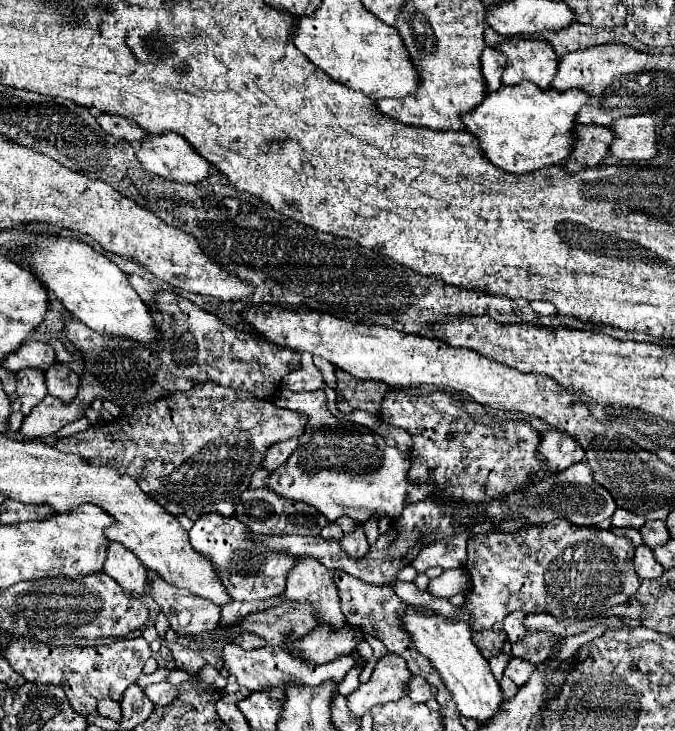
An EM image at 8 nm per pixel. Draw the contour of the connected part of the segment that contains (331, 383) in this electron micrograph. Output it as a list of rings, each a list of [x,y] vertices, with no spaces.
[[[319,356],[313,357],[314,364],[316,364],[317,368],[321,371],[322,376],[324,377],[324,381],[327,386],[333,388],[335,392],[337,392],[337,379],[335,376],[335,366],[320,358]]]

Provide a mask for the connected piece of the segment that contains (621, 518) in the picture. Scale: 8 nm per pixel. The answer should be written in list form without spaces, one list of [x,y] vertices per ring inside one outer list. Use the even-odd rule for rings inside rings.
[[[618,508],[612,516],[612,526],[616,526],[616,528],[636,528],[636,530],[640,530],[644,522],[646,522],[644,516],[636,516],[636,514],[632,514],[624,508]]]

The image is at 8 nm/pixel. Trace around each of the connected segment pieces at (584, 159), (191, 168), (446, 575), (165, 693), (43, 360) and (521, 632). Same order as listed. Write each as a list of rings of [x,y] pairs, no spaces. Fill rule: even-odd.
[[[576,126],[576,148],[568,156],[564,168],[568,172],[578,172],[592,166],[602,166],[602,160],[608,156],[608,146],[612,142],[612,130],[606,126]]]
[[[176,132],[148,134],[136,152],[136,160],[146,172],[174,182],[194,184],[210,174],[210,164]]]
[[[462,568],[446,570],[428,582],[428,592],[436,598],[452,598],[454,594],[466,594],[468,584],[470,580]]]
[[[158,682],[144,688],[144,694],[154,702],[154,706],[166,706],[176,696],[176,686],[168,682]]]
[[[28,340],[20,350],[2,360],[2,366],[10,372],[18,372],[22,368],[38,368],[42,372],[48,370],[56,362],[56,354],[50,344]]]
[[[516,610],[510,616],[504,618],[504,630],[508,634],[510,642],[520,642],[526,636],[526,628],[524,628],[524,612]]]

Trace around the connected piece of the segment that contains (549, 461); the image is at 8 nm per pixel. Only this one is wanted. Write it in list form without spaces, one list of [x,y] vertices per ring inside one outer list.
[[[548,430],[540,436],[540,454],[546,460],[546,468],[552,472],[564,470],[584,458],[582,446],[572,436],[558,430]]]

